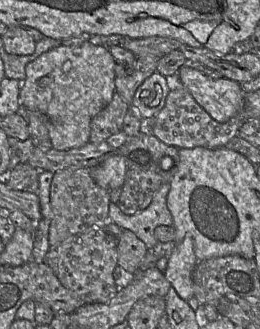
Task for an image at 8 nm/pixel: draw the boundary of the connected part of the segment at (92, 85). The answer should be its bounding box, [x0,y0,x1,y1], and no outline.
[19,41,116,150]

